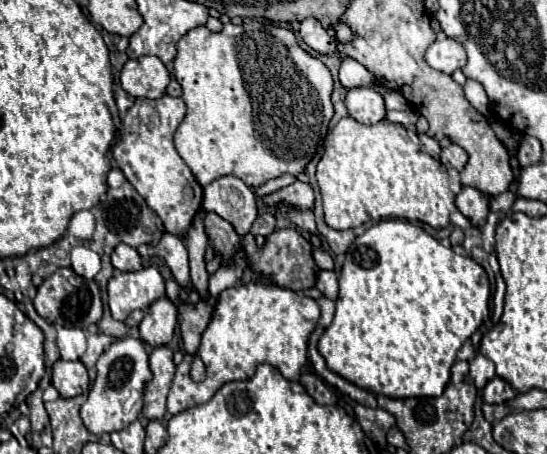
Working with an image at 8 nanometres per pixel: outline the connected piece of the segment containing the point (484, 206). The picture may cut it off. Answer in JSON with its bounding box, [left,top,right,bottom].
[455,187,489,227]

